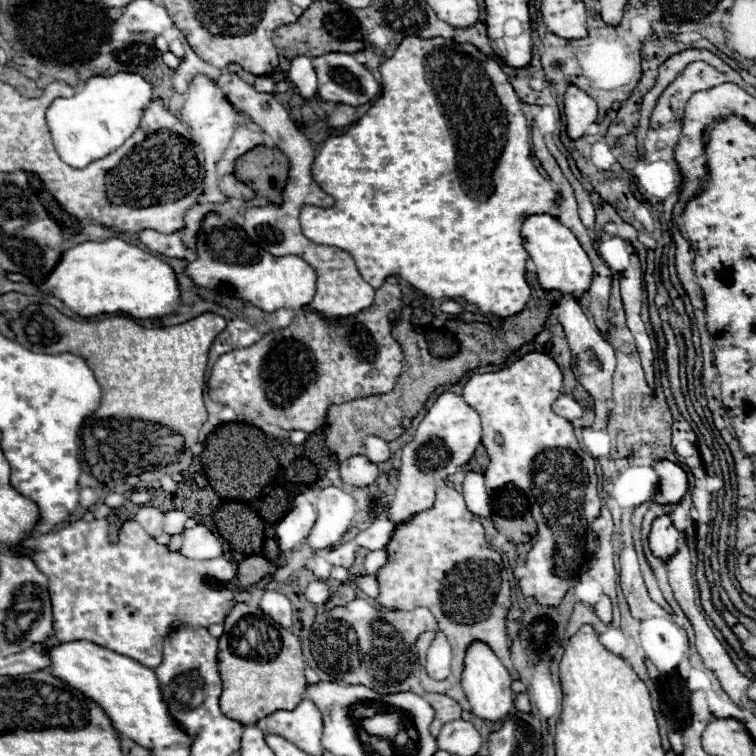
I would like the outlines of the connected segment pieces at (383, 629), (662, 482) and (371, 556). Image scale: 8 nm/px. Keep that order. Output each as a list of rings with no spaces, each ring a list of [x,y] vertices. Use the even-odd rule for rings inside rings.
[[[354,599],[344,607],[334,607],[332,611],[316,615],[310,635],[310,647],[314,659],[318,661],[318,667],[330,673],[336,681],[344,681],[350,685],[366,685],[376,693],[412,691],[424,697],[436,709],[430,733],[432,737],[438,737],[442,725],[460,717],[462,707],[452,697],[442,693],[428,693],[420,685],[420,661],[416,653],[416,639],[424,631],[434,629],[438,629],[436,619],[424,607],[416,607],[412,611],[390,611],[380,609],[370,599]]]
[[[660,459],[654,463],[654,471],[658,475],[658,493],[654,497],[656,503],[678,503],[688,489],[686,471],[668,459]]]
[[[380,549],[380,551],[370,551],[370,553],[366,555],[364,561],[366,573],[376,576],[379,569],[384,565],[384,561],[386,561],[386,553],[384,553],[384,549]]]

